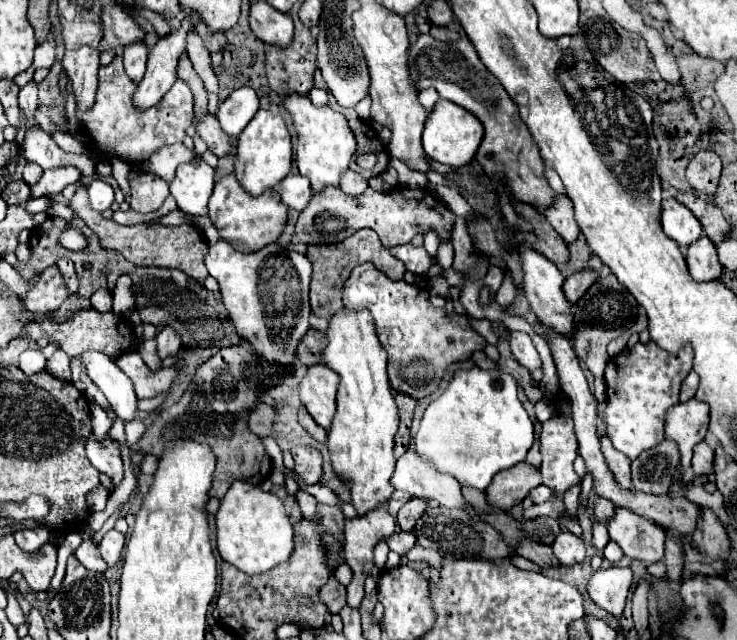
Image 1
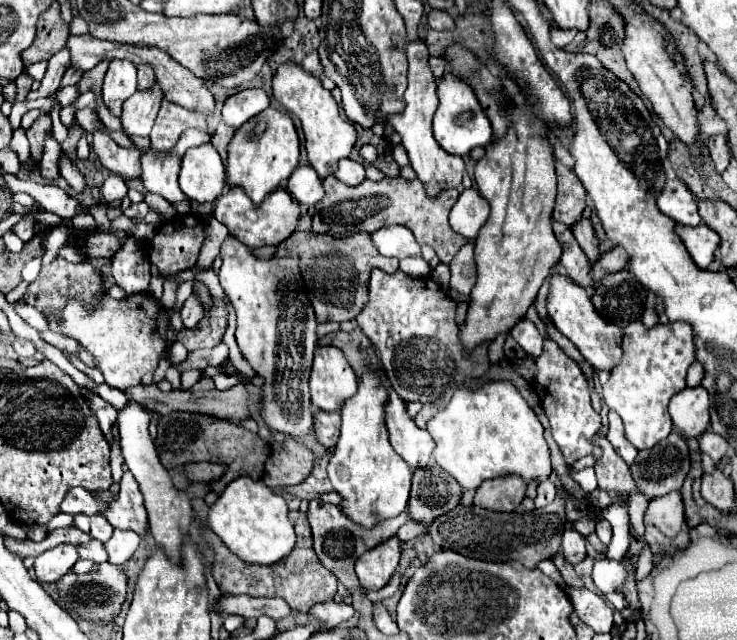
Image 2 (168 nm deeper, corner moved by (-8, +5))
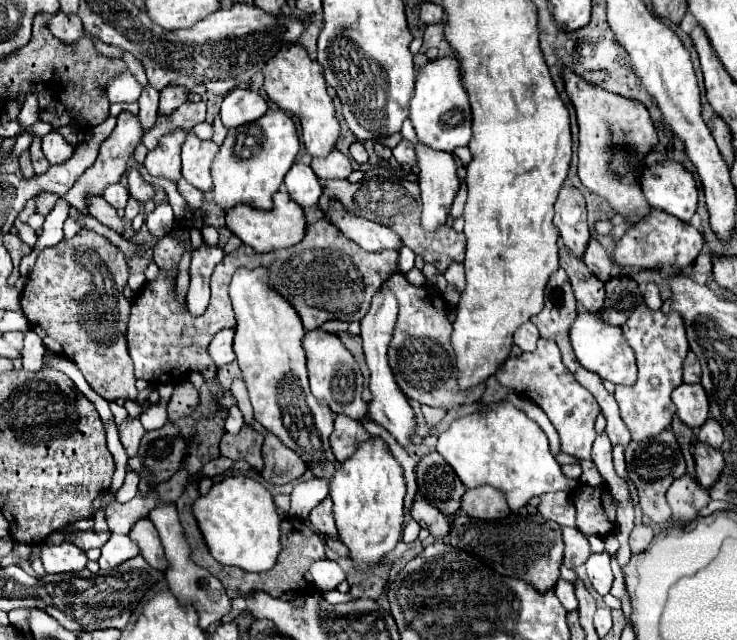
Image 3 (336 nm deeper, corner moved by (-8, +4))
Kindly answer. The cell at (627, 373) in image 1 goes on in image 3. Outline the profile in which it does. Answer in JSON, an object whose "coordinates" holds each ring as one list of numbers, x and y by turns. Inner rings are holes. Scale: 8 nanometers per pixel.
{"coordinates":[[642,304,630,314,630,318,620,328,626,342,636,354,638,380,632,388,618,386,614,398,620,406,620,416,626,428,630,430,632,440,644,442,652,436,658,436,672,422,674,404,670,400,670,394,676,386,682,384,682,362,688,352,686,326,682,324,682,316,678,312,652,312,646,304]]}

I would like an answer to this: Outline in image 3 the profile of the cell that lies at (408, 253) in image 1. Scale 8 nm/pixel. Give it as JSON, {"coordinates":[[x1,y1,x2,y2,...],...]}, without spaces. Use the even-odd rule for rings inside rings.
{"coordinates":[[330,204,328,218,338,230,342,230,350,240,354,240,364,250,370,250,370,252,376,252,382,248,396,250,402,246,398,234,392,228,372,220,362,220,362,216,350,216,348,212,342,212,338,204]]}

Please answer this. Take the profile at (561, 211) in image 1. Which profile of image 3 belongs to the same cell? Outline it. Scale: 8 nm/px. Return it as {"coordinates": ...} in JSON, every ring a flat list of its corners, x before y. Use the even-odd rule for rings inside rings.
{"coordinates":[[594,238,588,242,588,248,586,248,582,260,584,260,584,264,590,268,590,272,592,272,598,280,602,280,602,282,610,280,610,278,616,274,614,262,612,262,610,256,606,254,606,250,600,246,600,242,596,242]]}

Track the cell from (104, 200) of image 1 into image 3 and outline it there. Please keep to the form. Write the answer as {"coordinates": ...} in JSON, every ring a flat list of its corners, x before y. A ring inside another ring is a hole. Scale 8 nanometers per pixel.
{"coordinates":[[112,184,112,186,108,186,106,188,106,192,104,192,104,200,108,202,108,204,112,204,116,210,120,210,120,208,124,208,126,206,126,202,128,202,128,198,130,198,130,194,128,194,128,190,126,190,126,186,124,184]]}

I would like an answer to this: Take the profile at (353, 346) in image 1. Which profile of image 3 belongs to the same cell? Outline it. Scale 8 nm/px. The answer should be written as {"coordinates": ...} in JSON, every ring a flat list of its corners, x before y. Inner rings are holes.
{"coordinates":[[380,438,360,444,360,448,336,470,330,482,334,520,338,536,348,546,358,572,368,572,372,566,380,564,398,544,404,524,404,494,406,484,402,468]]}

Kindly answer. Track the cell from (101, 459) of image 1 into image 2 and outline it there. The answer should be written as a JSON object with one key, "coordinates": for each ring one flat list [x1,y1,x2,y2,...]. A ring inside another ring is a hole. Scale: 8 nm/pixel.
{"coordinates":[[124,471,118,497,114,501,110,501,108,507,100,515,106,517,112,527,132,529,138,535,144,535,148,515,146,515,146,509,142,503,142,493,138,489,138,483,136,483,134,475,130,475,130,471]]}

